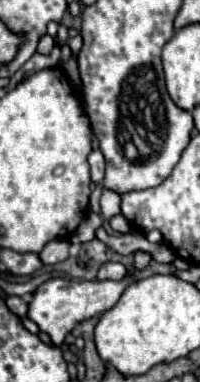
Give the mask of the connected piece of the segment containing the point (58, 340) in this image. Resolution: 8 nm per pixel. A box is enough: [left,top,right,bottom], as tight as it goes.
[28,274,134,346]

